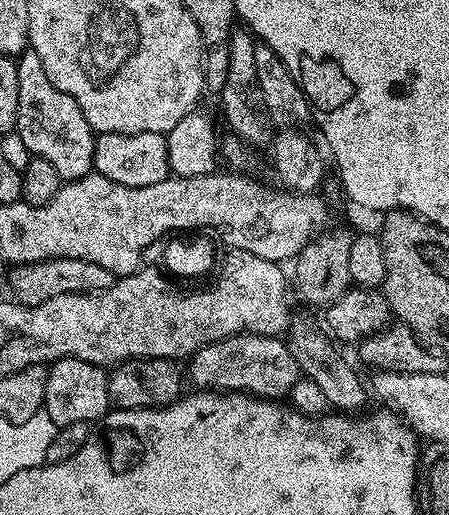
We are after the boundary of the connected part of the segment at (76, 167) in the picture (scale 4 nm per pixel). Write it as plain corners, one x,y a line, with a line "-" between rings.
27,49
17,59
20,76
20,96
16,104
16,132
24,144
28,144
28,152
36,158
48,160
52,168
62,177
63,183
75,182
94,169
94,140
96,131
84,120
84,112
80,112
80,104
68,96
68,92
60,92
48,80
48,72
44,72
44,64
40,64
40,56

